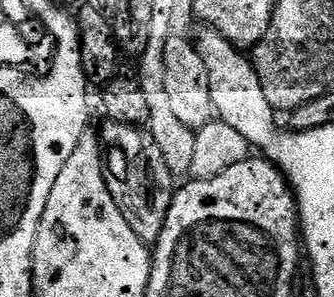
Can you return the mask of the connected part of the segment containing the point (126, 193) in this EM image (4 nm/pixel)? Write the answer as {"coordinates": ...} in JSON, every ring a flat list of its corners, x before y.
{"coordinates":[[108,120,105,123,104,127,99,127,98,133,106,167,104,179,110,188,110,196,114,196,118,212,122,212,126,224,134,228,138,240,145,244,155,244,158,236,162,236,166,214,170,212,174,175,170,168,166,168,166,160,162,160,162,148,154,144,154,136,147,129,127,122]]}

